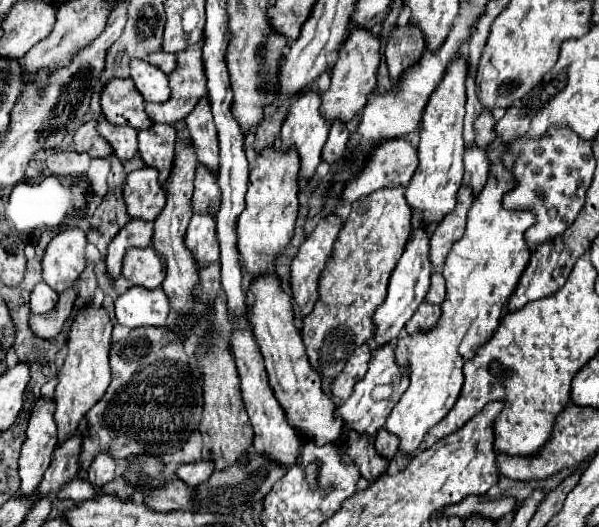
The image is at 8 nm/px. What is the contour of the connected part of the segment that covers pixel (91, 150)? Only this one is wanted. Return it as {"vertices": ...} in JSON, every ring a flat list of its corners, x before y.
{"vertices":[[88,121,84,123,76,135,74,135,74,149,84,151,92,157,108,157,112,153,112,147,108,147,106,139,100,139,100,133,96,131,98,121]]}

